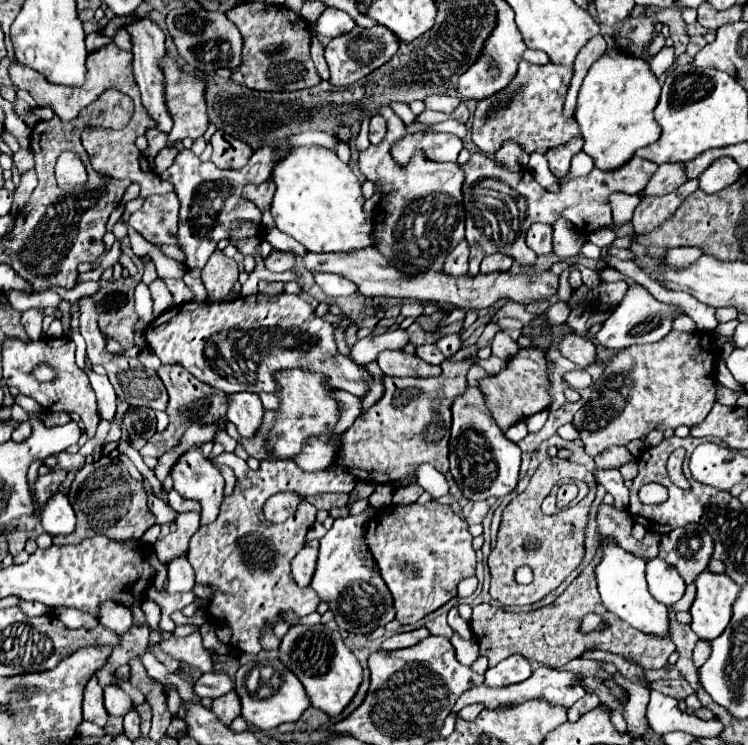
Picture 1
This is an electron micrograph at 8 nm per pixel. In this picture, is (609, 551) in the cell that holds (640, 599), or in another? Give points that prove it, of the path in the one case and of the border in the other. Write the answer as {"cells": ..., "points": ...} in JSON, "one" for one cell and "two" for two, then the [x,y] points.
{"cells":"one","points":[[622,575]]}

